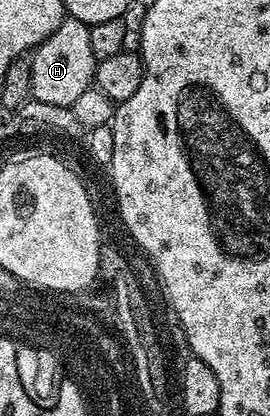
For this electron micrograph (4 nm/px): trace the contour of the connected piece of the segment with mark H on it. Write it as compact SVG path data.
M65 17L60 27L54 31L45 42L31 51L30 61L32 63L32 98L46 104L58 104L59 106L70 106L82 92L86 92L93 85L96 77L97 58L90 48L90 28L85 22L76 18Z

